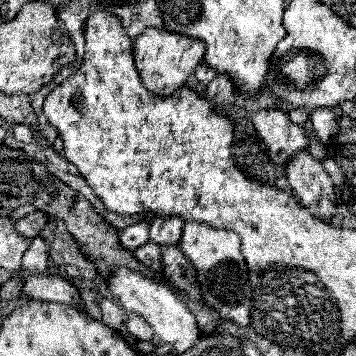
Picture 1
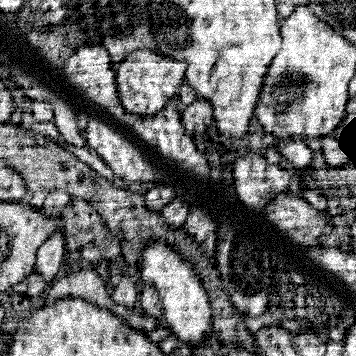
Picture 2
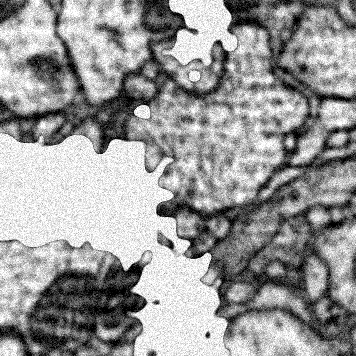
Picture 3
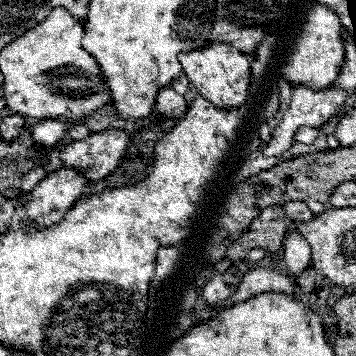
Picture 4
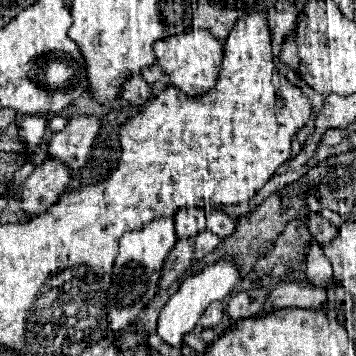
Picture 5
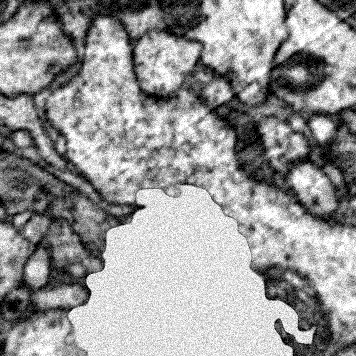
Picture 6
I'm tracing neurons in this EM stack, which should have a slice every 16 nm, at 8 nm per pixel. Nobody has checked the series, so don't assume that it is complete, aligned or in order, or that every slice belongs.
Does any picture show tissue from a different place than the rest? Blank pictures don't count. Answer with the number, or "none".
none

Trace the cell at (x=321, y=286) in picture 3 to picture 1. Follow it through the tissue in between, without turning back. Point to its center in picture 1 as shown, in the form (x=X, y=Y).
(x=34, y=263)

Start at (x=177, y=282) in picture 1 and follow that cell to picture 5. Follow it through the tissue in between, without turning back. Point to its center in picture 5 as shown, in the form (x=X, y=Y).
(x=179, y=259)

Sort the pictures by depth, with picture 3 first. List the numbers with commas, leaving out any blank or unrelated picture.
3, 2, 4, 6, 5, 1

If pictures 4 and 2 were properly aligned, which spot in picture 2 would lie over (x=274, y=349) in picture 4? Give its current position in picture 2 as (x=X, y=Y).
(x=65, y=355)

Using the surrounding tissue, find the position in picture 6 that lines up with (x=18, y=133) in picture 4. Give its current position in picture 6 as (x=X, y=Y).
(x=348, y=130)

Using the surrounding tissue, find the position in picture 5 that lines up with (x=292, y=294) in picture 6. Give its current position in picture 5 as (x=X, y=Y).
(x=63, y=294)

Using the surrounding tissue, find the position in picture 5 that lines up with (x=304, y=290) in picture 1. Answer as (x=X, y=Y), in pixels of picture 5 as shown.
(x=58, y=296)

